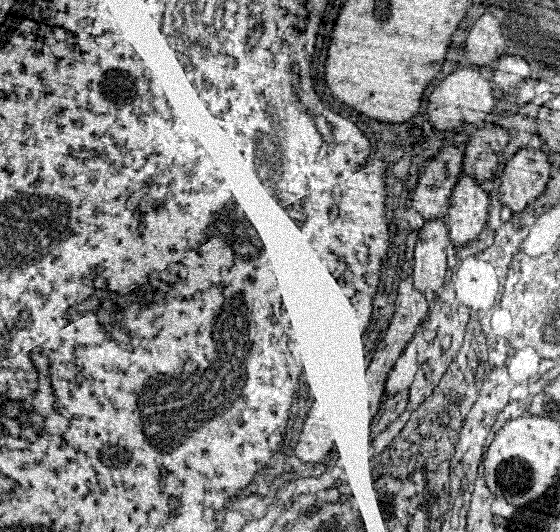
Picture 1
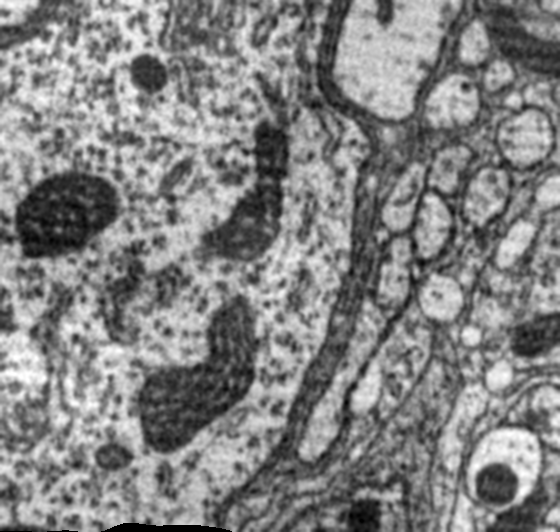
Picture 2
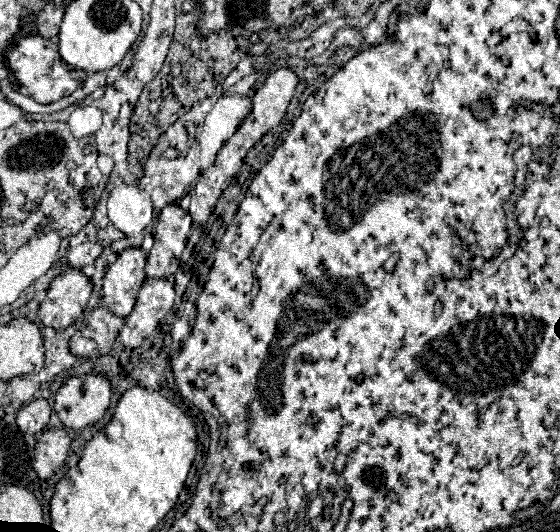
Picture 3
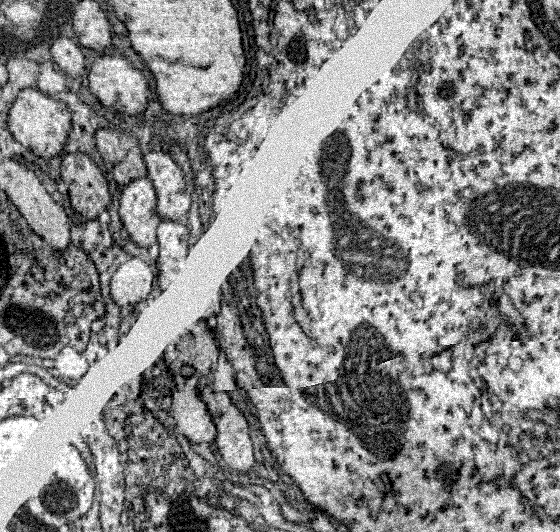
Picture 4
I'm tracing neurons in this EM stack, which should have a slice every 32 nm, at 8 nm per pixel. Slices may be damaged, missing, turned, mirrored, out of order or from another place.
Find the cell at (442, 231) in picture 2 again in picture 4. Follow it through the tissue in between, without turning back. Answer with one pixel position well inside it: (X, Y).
(138, 214)

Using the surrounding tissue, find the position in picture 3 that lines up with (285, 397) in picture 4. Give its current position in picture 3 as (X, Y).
(312, 154)

